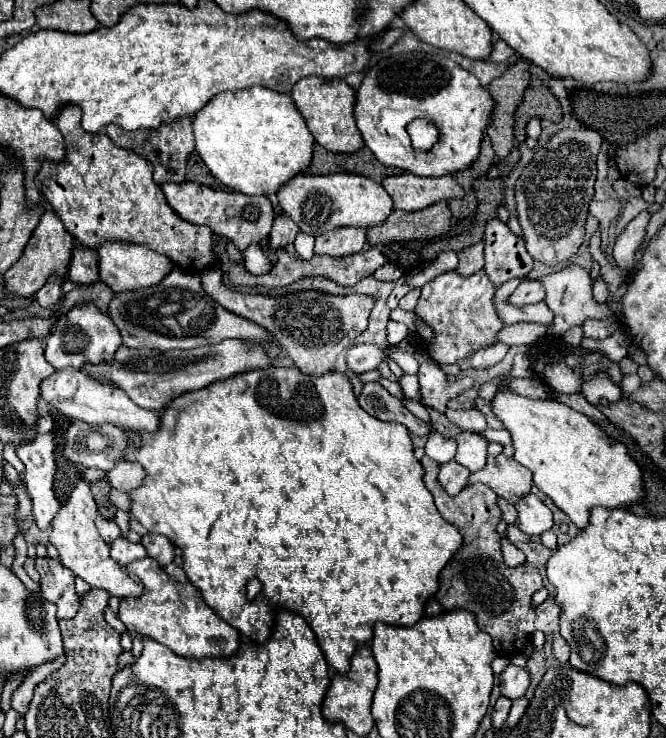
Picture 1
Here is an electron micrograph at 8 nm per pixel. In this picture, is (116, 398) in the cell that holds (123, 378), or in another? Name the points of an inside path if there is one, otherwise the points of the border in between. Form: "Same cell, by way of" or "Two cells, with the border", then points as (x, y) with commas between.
Two cells, with the border (111, 382), (120, 390), (124, 390), (138, 406), (160, 414)

